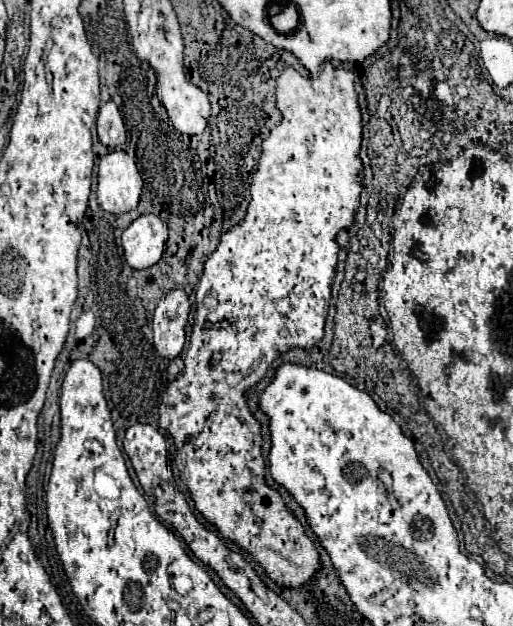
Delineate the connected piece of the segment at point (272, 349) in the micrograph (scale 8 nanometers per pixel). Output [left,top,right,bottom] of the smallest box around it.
[160,63,362,589]

